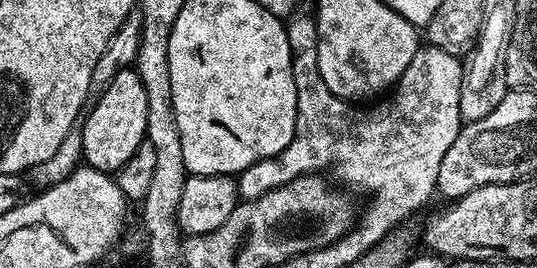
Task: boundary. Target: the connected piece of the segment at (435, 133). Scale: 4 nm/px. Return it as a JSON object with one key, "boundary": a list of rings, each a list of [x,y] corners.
{"boundary":[[[311,16],[300,17],[293,25],[287,26],[288,42],[292,52],[292,78],[296,92],[296,126],[290,143],[276,157],[267,157],[254,162],[238,175],[238,193],[241,198],[260,197],[267,189],[277,189],[281,183],[292,181],[295,177],[303,177],[313,171],[320,171],[323,165],[331,161],[344,161],[344,173],[356,185],[376,193],[368,211],[362,215],[358,225],[368,229],[368,225],[376,225],[376,233],[386,236],[397,227],[405,224],[411,213],[416,213],[437,192],[436,180],[438,167],[442,167],[442,159],[446,159],[446,151],[450,151],[450,143],[458,139],[462,128],[458,99],[462,91],[462,79],[465,66],[461,58],[450,55],[450,51],[442,51],[438,47],[428,45],[421,47],[410,59],[410,67],[402,71],[395,85],[387,94],[388,101],[376,105],[373,109],[355,109],[343,97],[336,97],[322,81],[318,71],[316,58],[316,22]]]}

